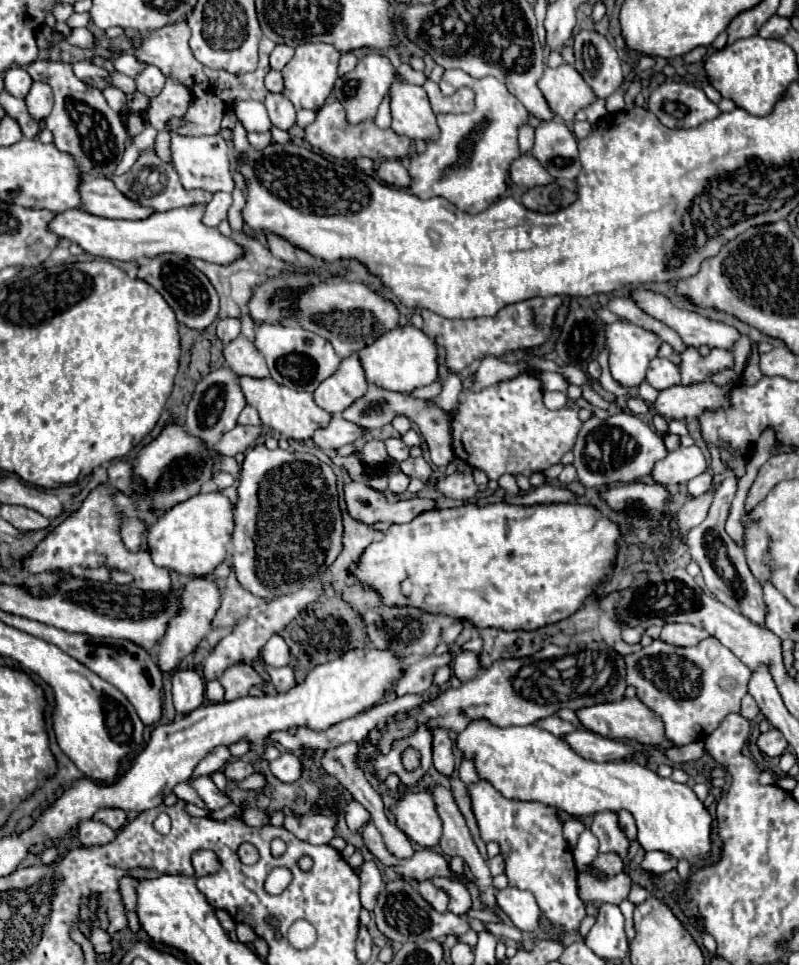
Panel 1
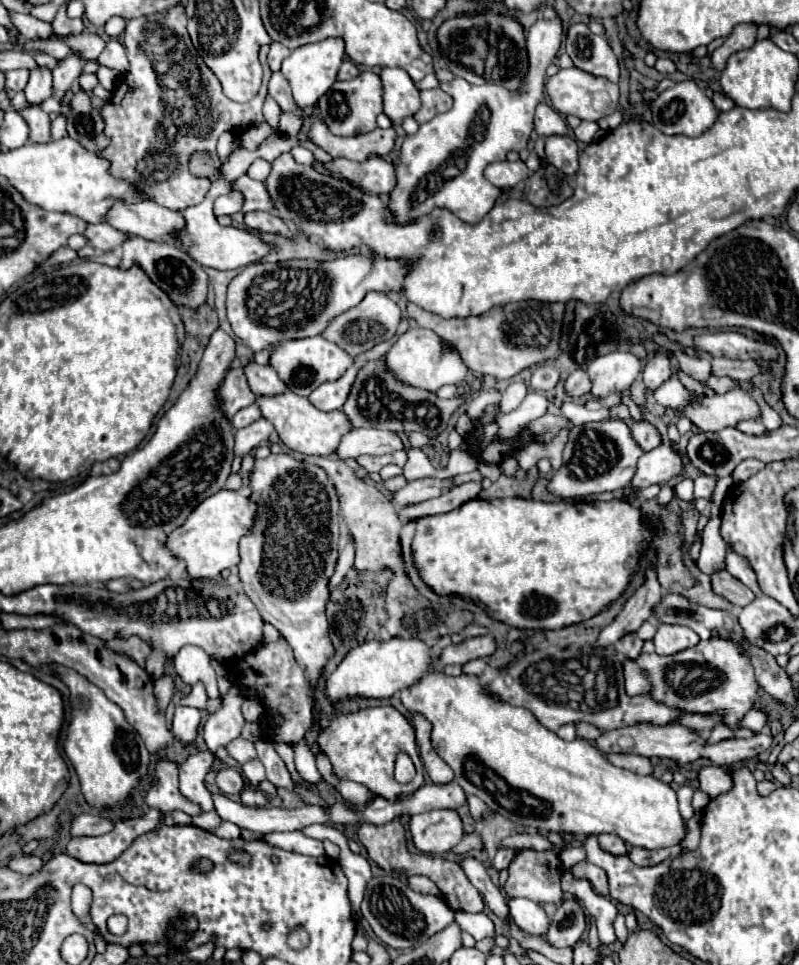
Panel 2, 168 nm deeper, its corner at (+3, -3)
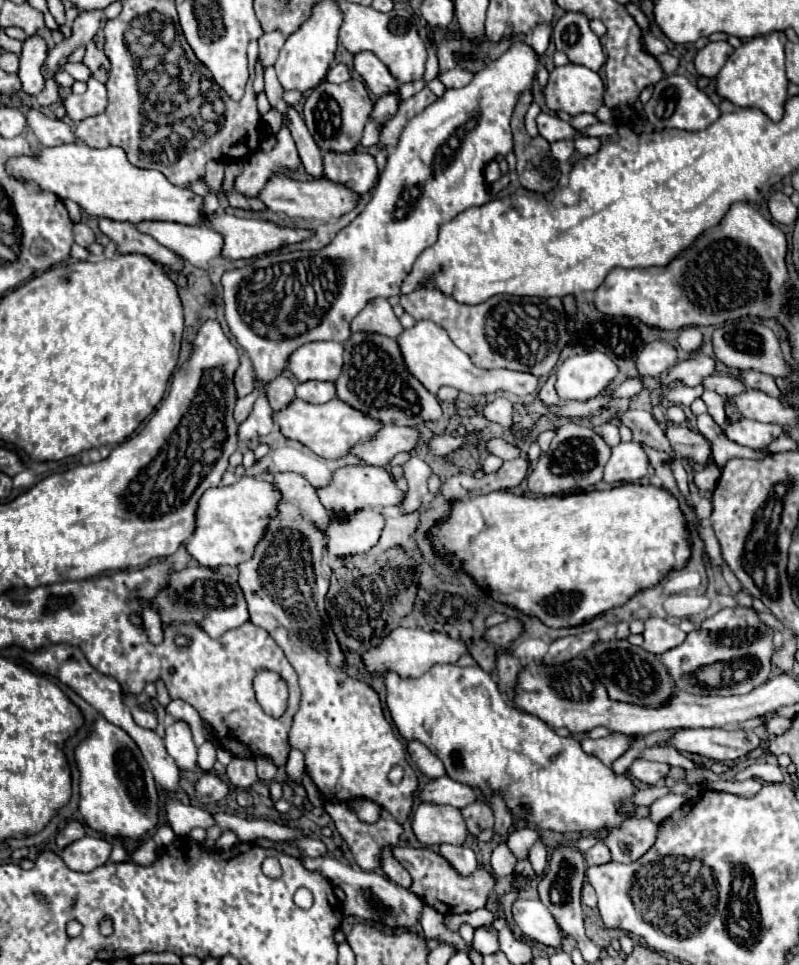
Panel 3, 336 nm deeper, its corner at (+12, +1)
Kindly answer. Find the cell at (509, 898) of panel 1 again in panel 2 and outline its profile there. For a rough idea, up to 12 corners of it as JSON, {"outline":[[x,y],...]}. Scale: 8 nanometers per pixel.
{"outline":[[509,899],[513,921],[531,935],[549,931],[543,907],[529,899]]}

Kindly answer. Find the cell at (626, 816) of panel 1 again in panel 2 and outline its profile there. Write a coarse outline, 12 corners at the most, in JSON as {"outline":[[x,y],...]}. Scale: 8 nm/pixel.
{"outline":[[605,833],[599,847],[611,855],[625,855],[625,841]]}

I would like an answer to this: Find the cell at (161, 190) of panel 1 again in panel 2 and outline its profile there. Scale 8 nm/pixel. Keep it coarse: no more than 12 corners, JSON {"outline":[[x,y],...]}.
{"outline":[[181,3],[129,19],[129,71],[101,109],[115,177],[201,203],[219,135],[263,119],[197,55]]}

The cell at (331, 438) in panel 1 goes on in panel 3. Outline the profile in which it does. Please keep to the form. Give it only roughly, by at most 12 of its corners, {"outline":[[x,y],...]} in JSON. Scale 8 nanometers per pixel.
{"outline":[[386,425],[350,447],[366,465],[386,467],[420,441],[412,427]]}

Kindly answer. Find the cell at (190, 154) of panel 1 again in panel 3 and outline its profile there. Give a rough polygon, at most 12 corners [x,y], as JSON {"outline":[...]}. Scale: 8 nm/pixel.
{"outline":[[274,175],[258,199],[270,211],[332,219],[358,193],[328,179]]}

